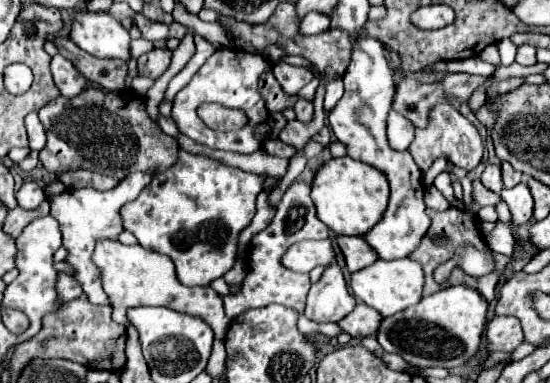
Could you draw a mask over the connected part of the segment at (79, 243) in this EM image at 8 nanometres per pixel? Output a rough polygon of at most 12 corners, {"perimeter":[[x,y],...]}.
{"perimeter":[[135,172],[107,192],[49,196],[67,262],[93,304],[109,306],[91,260],[123,232],[119,210],[151,176]]}

